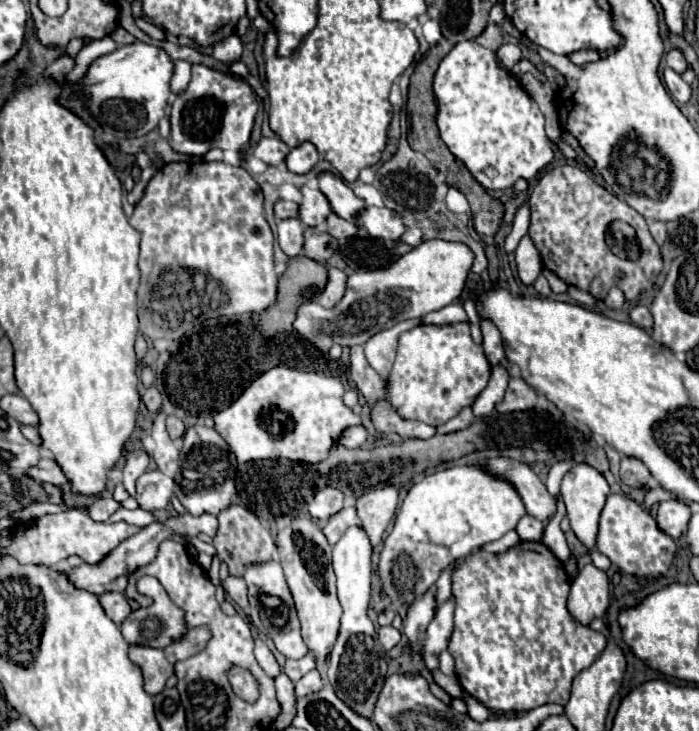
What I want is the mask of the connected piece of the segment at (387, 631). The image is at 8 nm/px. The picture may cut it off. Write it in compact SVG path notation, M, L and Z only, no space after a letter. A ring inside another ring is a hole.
M385 626L379 628L379 642L383 644L383 648L389 652L393 646L397 646L397 642L401 640L401 632L395 630L393 626Z

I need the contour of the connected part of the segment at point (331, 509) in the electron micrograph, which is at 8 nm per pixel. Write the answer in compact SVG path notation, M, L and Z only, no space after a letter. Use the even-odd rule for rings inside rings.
M323 488L315 494L313 502L309 504L309 512L313 518L325 522L333 514L337 514L343 508L343 492L337 488Z

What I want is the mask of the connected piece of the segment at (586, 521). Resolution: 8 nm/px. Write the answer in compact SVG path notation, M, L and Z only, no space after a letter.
M575 464L565 476L563 476L563 482L561 482L561 496L563 496L563 502L567 506L567 516L569 516L569 522L571 522L571 528L573 532L577 534L577 538L585 544L585 548L589 550L589 556L593 560L593 564L607 572L611 568L611 560L603 554L597 552L595 548L595 538L597 538L597 524L599 524L599 514L605 506L605 498L609 494L609 484L607 480L603 478L601 472L597 472L593 466L589 464Z

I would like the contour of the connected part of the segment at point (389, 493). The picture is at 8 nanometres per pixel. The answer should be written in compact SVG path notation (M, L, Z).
M385 486L381 490L365 492L356 502L357 515L373 546L381 544L383 532L393 520L397 508L397 488Z

